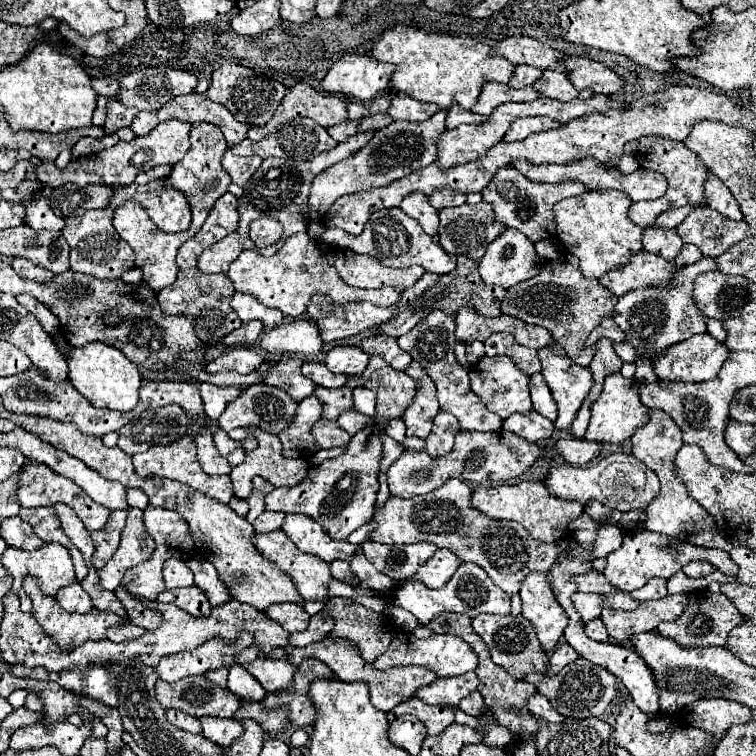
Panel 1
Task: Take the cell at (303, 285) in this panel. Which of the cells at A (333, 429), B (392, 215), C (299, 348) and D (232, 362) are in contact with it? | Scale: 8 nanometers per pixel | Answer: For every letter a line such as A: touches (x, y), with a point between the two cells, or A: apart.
A: apart
B: touches (327, 244)
C: touches (294, 318)
D: apart

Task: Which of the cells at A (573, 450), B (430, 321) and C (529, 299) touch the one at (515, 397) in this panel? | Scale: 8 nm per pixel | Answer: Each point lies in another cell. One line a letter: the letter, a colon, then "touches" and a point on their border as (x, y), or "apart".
A: apart
B: touches (480, 398)
C: apart

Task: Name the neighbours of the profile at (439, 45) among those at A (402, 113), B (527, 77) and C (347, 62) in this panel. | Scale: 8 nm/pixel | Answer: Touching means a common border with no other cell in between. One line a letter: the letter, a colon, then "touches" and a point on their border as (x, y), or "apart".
A: touches (419, 100)
B: touches (512, 75)
C: touches (385, 62)

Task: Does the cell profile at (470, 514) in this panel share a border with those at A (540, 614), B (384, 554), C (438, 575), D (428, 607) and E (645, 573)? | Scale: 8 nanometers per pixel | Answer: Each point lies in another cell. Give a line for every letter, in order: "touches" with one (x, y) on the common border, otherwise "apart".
A: touches (528, 573)
B: touches (405, 543)
C: touches (452, 552)
D: touches (488, 576)
E: touches (617, 548)

